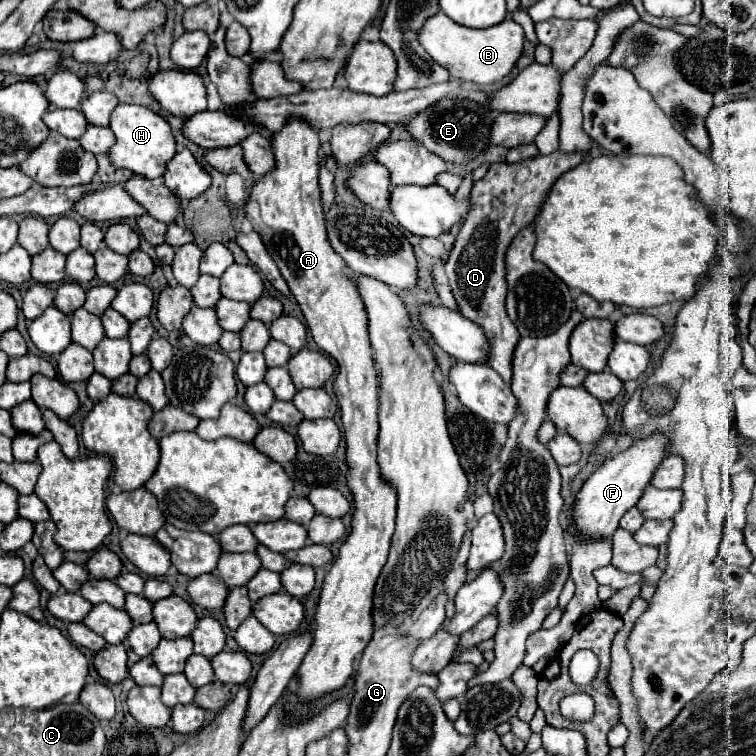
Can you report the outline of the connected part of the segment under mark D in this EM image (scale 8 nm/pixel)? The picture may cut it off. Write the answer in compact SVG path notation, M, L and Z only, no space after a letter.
M554 152L548 156L536 156L520 164L492 164L482 180L472 188L474 208L466 218L454 248L444 264L446 276L452 286L452 294L460 304L462 316L480 324L492 344L488 364L510 384L510 356L520 334L506 314L506 250L512 238L526 228L540 212L550 188L570 168L582 162L582 154Z

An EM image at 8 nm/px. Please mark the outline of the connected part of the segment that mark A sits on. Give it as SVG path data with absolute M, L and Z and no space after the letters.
M294 120L294 124L286 124L282 132L274 134L272 150L276 156L276 168L252 186L246 204L246 218L262 236L282 278L298 300L314 342L338 364L334 394L342 410L348 464L346 480L354 498L352 530L340 546L334 566L324 578L314 618L314 642L298 668L298 696L304 700L340 690L348 682L354 662L370 642L374 632L374 586L388 558L398 502L396 488L382 478L376 460L378 378L368 338L368 316L354 276L348 272L344 260L340 260L326 236L318 186L320 138L318 132L308 126L310 124L298 124L298 120Z

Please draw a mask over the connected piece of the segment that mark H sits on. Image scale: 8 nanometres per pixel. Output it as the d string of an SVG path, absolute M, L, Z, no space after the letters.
M120 104L112 112L110 130L116 136L116 144L110 150L110 160L118 168L128 168L130 172L144 176L148 180L160 178L166 172L166 164L176 156L176 140L172 136L170 124L146 106Z

